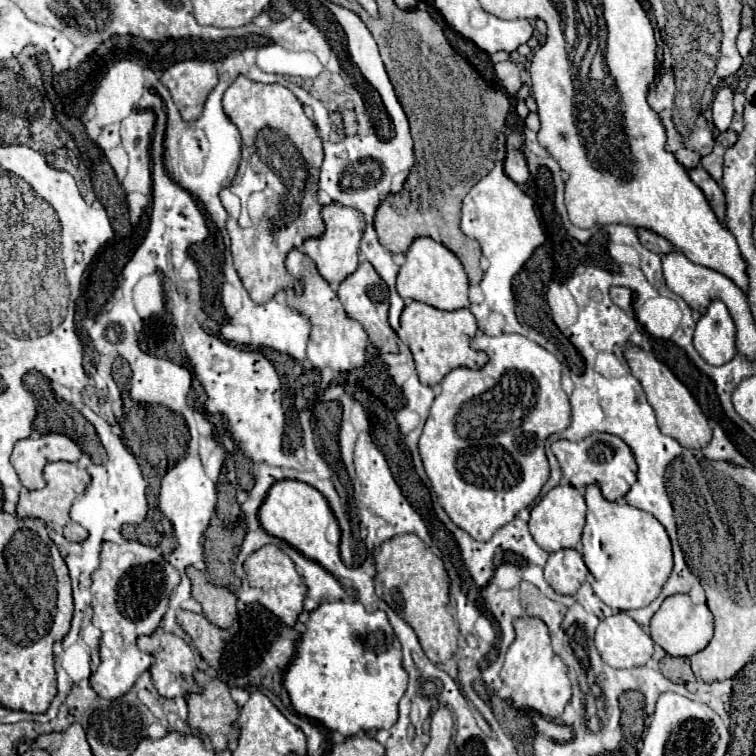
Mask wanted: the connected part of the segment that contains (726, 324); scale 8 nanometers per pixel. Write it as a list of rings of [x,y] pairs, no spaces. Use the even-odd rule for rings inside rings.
[[[712,301],[694,331],[696,351],[712,365],[724,365],[736,355],[736,327],[722,301]]]

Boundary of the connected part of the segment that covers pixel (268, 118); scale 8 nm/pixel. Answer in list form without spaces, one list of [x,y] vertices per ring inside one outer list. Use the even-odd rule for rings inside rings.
[[[238,75],[234,83],[224,93],[224,111],[232,119],[232,123],[242,133],[242,151],[248,151],[246,157],[250,157],[250,167],[256,169],[256,173],[266,175],[266,189],[262,191],[262,213],[258,213],[256,223],[250,227],[240,227],[238,219],[228,217],[226,231],[232,241],[232,257],[234,267],[250,293],[254,303],[266,303],[276,295],[276,291],[286,287],[296,287],[296,279],[288,275],[284,267],[286,253],[294,247],[300,247],[304,239],[318,237],[324,233],[324,221],[320,215],[320,203],[316,197],[316,183],[318,183],[318,171],[322,163],[322,139],[316,131],[316,125],[304,115],[302,103],[296,99],[296,95],[280,85],[280,83],[256,83],[248,79],[246,75]]]

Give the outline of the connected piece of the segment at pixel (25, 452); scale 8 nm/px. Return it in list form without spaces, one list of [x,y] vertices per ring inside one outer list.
[[[48,433],[20,439],[14,445],[12,465],[26,489],[42,489],[44,477],[42,469],[50,461],[70,461],[76,463],[82,457],[80,447],[66,435]]]

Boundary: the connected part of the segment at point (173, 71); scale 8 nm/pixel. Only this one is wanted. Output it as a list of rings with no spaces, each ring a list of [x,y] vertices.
[[[186,59],[168,67],[160,81],[170,89],[182,119],[196,121],[202,115],[210,91],[218,83],[218,73],[212,61]]]

